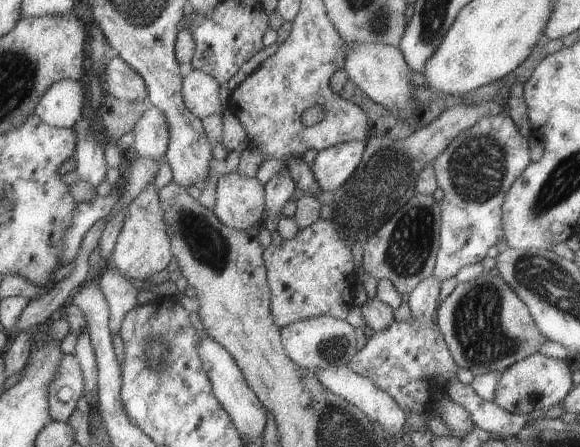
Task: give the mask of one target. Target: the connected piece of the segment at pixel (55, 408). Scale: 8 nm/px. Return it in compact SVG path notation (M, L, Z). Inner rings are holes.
M63 354L47 387L51 421L67 423L78 399L83 396L83 375L74 354Z

